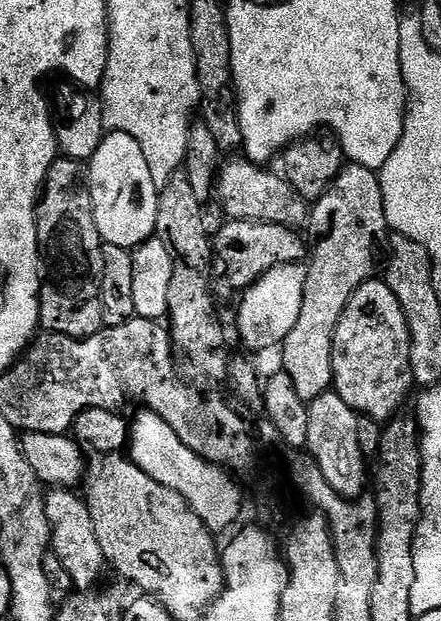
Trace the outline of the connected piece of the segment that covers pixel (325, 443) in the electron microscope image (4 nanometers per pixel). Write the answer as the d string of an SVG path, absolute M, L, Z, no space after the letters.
M329 388L325 394L308 403L310 416L310 436L306 447L307 453L322 468L322 476L326 476L326 484L334 488L334 492L343 498L359 499L365 493L364 485L369 485L370 470L364 467L364 450L360 447L361 415L338 396L335 389Z

